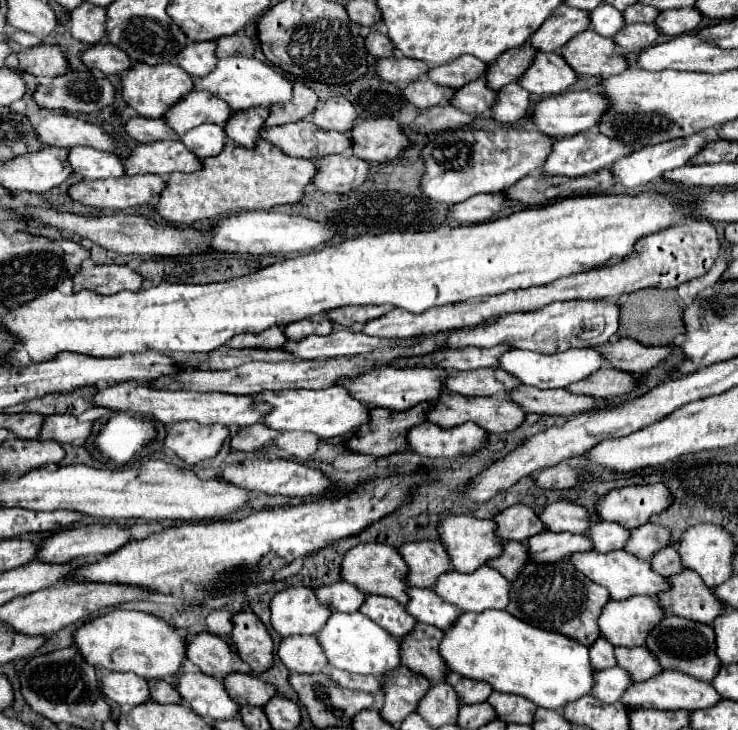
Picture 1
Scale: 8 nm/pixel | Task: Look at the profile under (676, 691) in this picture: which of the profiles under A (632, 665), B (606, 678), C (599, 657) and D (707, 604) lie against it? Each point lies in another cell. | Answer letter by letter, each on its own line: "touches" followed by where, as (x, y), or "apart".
A: touches (648, 678)
B: touches (623, 691)
C: apart
D: apart

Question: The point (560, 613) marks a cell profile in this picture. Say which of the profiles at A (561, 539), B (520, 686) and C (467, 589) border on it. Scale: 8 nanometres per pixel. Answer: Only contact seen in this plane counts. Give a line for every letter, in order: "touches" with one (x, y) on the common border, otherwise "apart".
A: touches (547, 562)
B: touches (545, 629)
C: touches (508, 596)

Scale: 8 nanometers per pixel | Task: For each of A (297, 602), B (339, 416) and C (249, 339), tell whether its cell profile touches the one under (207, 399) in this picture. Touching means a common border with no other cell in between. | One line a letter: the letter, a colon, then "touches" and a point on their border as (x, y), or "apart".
A: apart
B: touches (267, 402)
C: apart

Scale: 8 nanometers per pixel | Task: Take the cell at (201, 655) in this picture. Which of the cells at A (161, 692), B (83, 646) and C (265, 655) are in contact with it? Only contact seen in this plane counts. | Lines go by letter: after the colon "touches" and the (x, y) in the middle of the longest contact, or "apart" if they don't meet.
A: apart
B: touches (184, 646)
C: touches (235, 651)

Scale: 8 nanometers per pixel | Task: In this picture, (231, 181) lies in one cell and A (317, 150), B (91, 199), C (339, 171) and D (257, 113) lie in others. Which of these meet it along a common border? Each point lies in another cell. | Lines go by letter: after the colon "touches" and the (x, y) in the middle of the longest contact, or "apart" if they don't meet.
A: touches (284, 152)
B: touches (161, 191)
C: touches (315, 171)
D: touches (241, 145)

